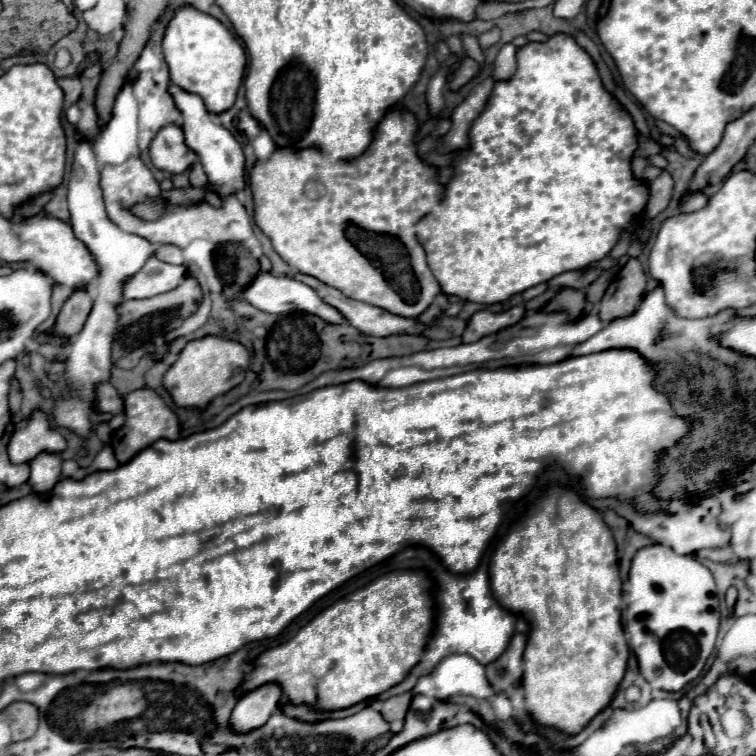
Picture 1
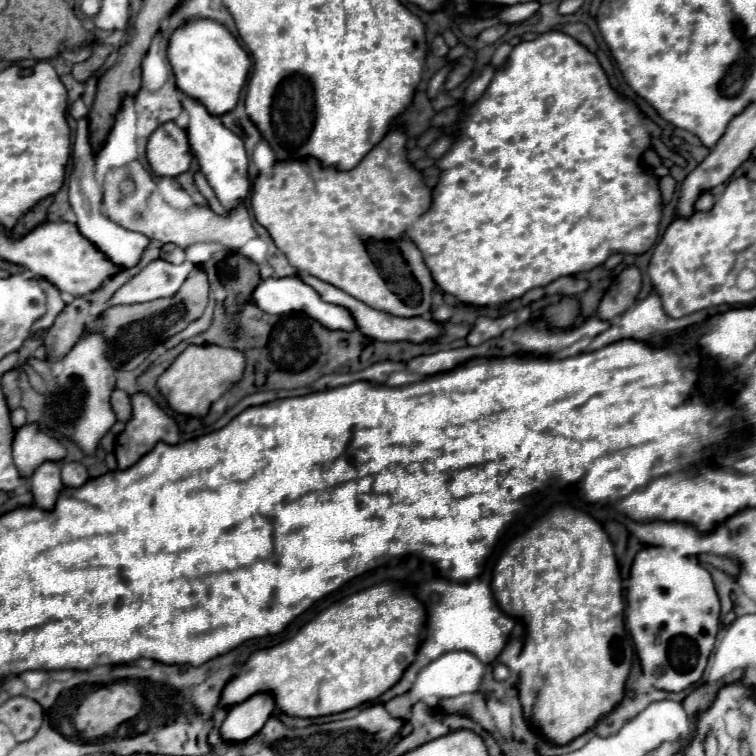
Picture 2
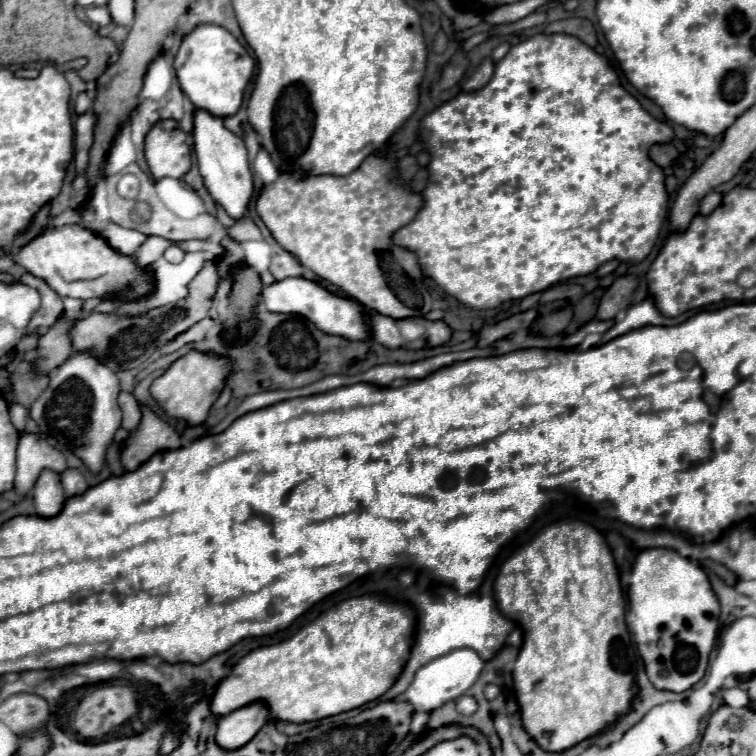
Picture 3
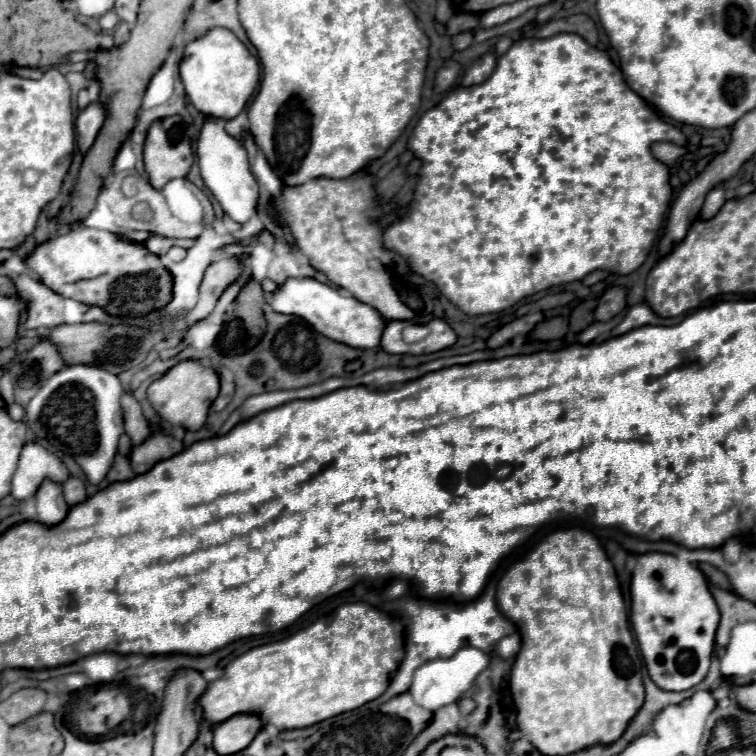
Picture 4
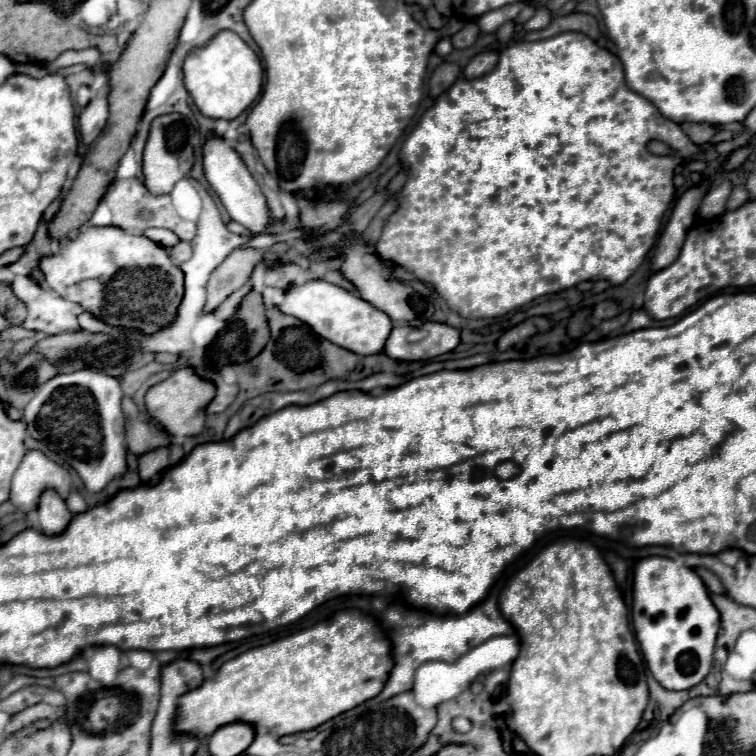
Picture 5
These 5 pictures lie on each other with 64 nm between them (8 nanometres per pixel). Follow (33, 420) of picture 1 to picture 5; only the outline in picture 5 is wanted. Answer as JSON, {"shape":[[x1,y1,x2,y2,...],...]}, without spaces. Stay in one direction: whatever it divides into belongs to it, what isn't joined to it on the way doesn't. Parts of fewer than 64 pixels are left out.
{"shape":[[38,450,26,452,22,464,18,466,12,478,12,498,10,498,12,504,20,512,28,514,34,508,38,508,40,496,48,488,52,488,62,500,66,500,72,488,68,470,48,460]]}

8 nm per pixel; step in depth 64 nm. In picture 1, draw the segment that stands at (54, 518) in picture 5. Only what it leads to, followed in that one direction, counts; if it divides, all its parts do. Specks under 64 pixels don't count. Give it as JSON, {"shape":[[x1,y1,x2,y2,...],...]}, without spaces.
{"shape":[[40,454,30,462,30,486,36,492,48,492,48,488,54,488,54,484,62,478,60,464,62,458,58,454]]}

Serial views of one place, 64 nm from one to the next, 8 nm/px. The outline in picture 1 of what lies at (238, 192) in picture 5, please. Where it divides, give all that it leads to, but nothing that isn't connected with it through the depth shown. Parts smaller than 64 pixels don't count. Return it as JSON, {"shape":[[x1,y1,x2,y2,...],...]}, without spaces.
{"shape":[[170,86,170,94,178,106,178,110,184,116,184,136,186,136,186,144,198,154,198,162,202,164,206,176,208,176,208,184,216,190,216,194,220,198,230,196,238,190,246,188,246,178,244,178,244,152,242,146,238,144,238,140,232,136,232,132,228,132,222,124,215,122,216,114,208,112,204,108,204,102,200,96,190,94,178,86]]}

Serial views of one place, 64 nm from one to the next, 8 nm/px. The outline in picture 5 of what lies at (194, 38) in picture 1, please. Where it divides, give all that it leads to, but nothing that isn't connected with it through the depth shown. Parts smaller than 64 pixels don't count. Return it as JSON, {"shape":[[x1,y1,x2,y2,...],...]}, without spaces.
{"shape":[[220,32,204,48,196,48,184,62,184,84,194,98,196,108,208,118,234,120,262,92,264,68,256,52,234,32]]}

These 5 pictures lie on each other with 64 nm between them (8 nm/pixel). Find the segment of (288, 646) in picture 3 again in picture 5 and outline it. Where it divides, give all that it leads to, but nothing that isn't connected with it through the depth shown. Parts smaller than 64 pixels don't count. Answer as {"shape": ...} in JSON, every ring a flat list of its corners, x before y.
{"shape":[[344,610,330,622,320,622,224,662,200,688,180,696,174,728,198,740,232,722,274,730,278,738,306,732,378,696,390,670,390,642,380,626,358,610]]}

